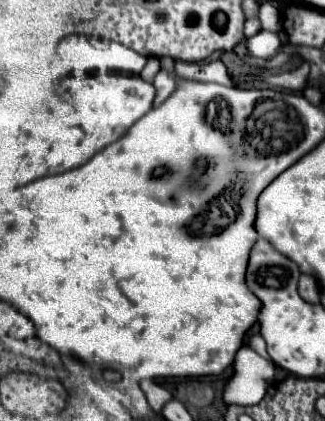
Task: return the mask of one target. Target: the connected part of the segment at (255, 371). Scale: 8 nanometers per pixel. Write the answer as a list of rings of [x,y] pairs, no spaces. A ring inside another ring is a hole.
[[[243,345],[233,363],[233,377],[223,391],[225,405],[257,405],[267,393],[267,385],[275,381],[275,365]]]

